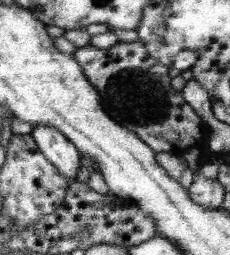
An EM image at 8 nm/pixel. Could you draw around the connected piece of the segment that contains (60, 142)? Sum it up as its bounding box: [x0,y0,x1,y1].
[30,125,80,180]

